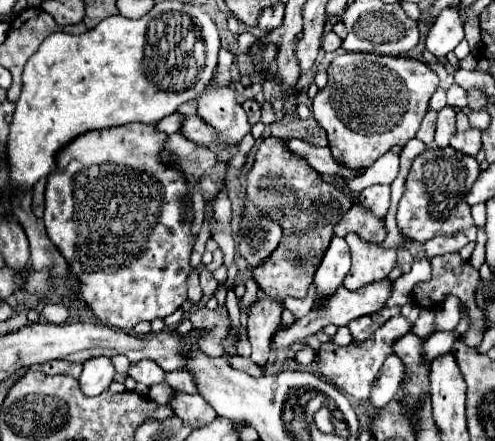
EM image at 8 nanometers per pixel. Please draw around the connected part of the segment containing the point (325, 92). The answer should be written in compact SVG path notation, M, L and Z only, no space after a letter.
M343 53L337 55L329 69L329 83L321 89L321 97L313 103L313 117L327 131L329 147L335 161L349 169L369 167L393 145L405 145L415 137L421 117L427 113L427 103L433 91L439 85L437 75L421 61L411 57L393 57L393 55L373 55L373 53Z

